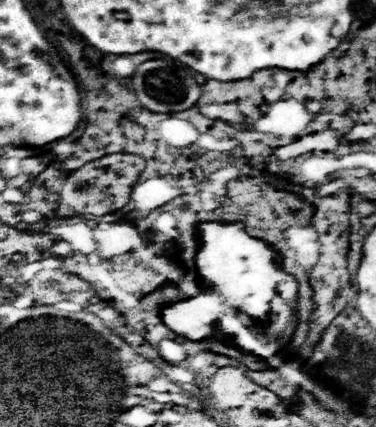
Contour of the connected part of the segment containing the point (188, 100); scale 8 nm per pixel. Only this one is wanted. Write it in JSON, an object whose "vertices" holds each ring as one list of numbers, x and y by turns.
{"vertices":[[150,59,138,65,134,77,132,77,132,87,136,91,138,101,142,107,154,113,176,113,176,111,186,111,196,105,196,101,202,95,200,85,196,83,192,71,182,65,180,61,174,59]]}

